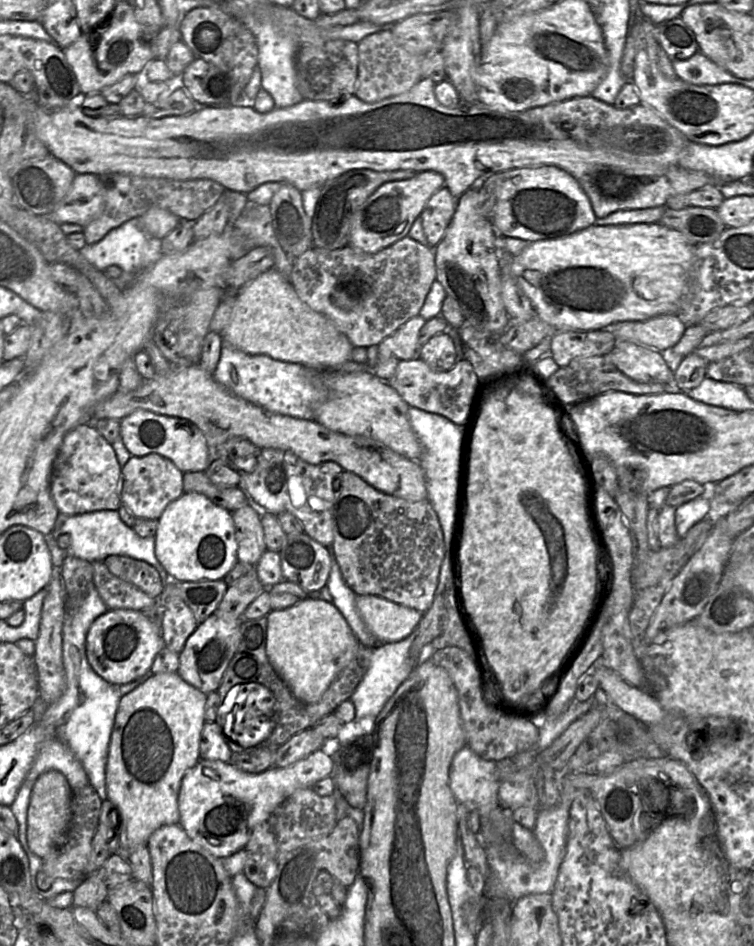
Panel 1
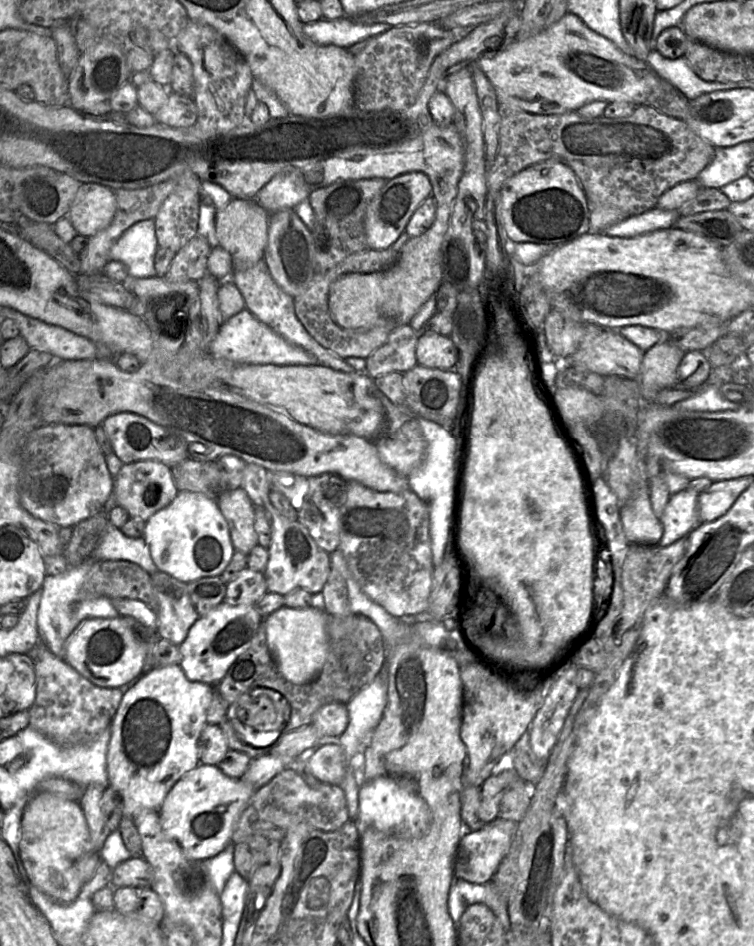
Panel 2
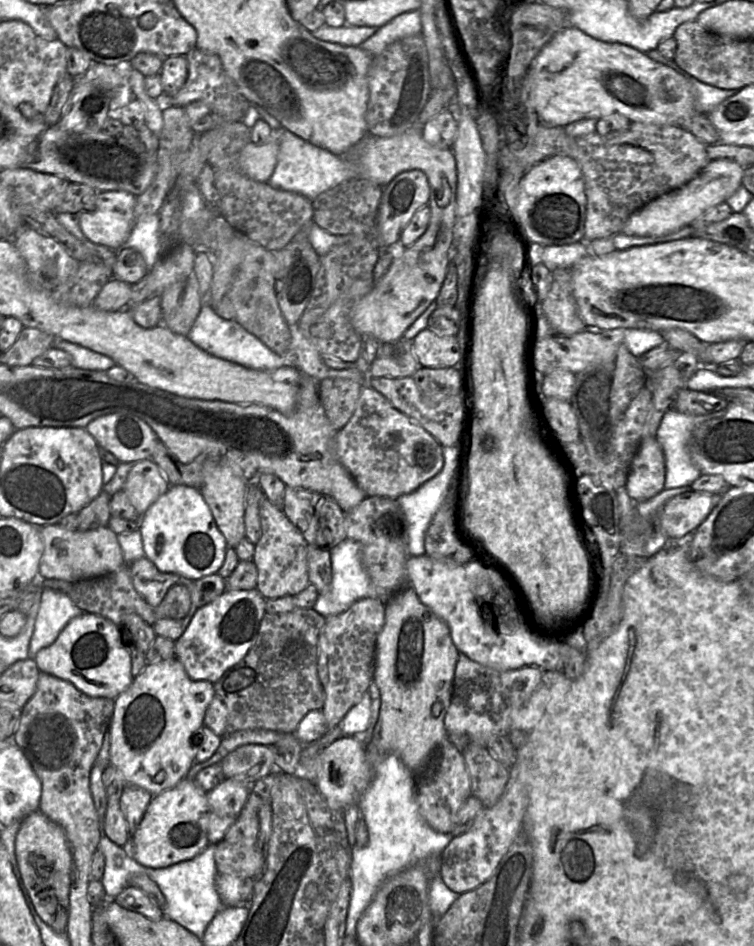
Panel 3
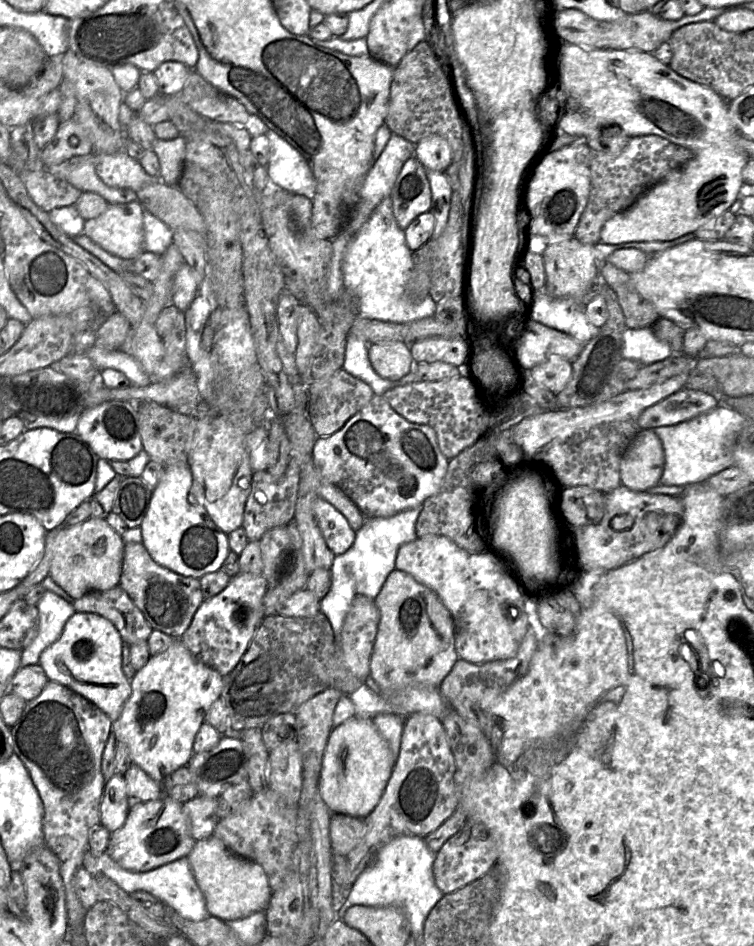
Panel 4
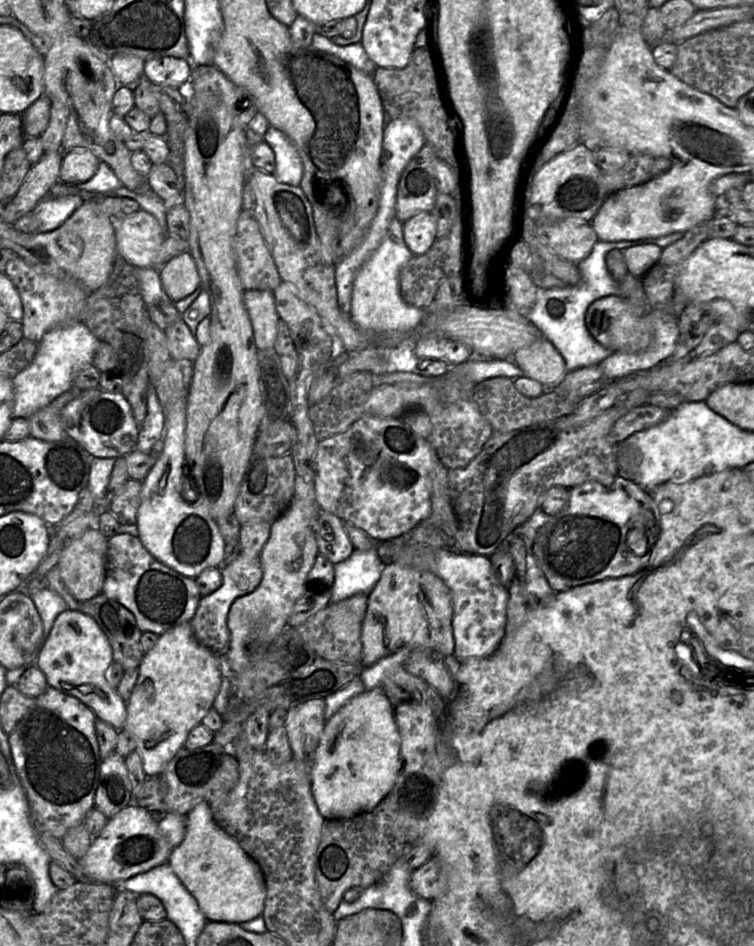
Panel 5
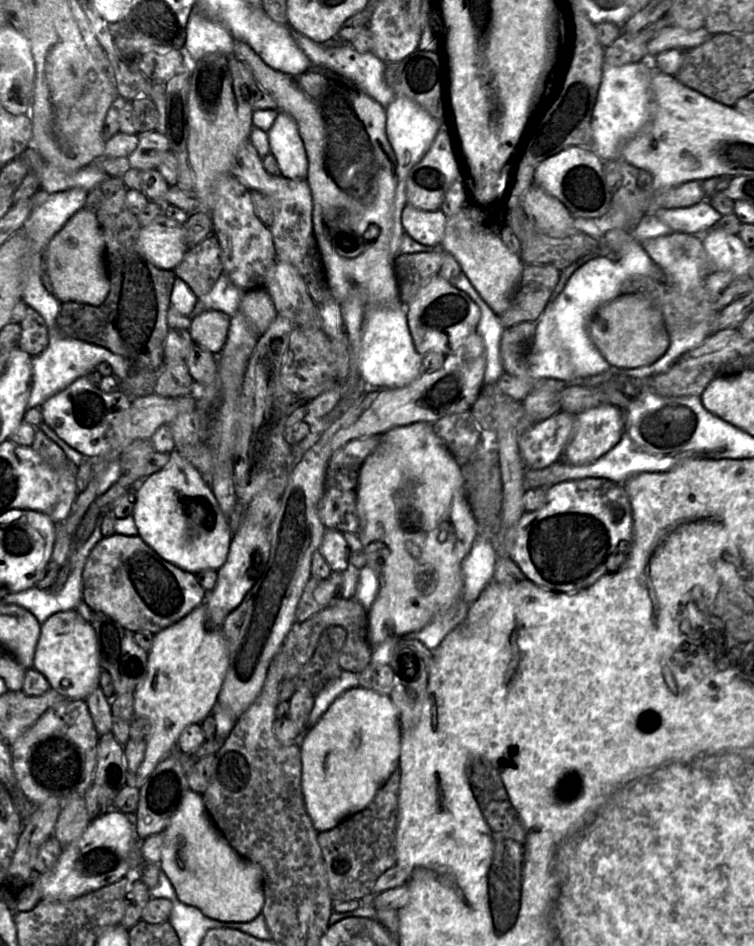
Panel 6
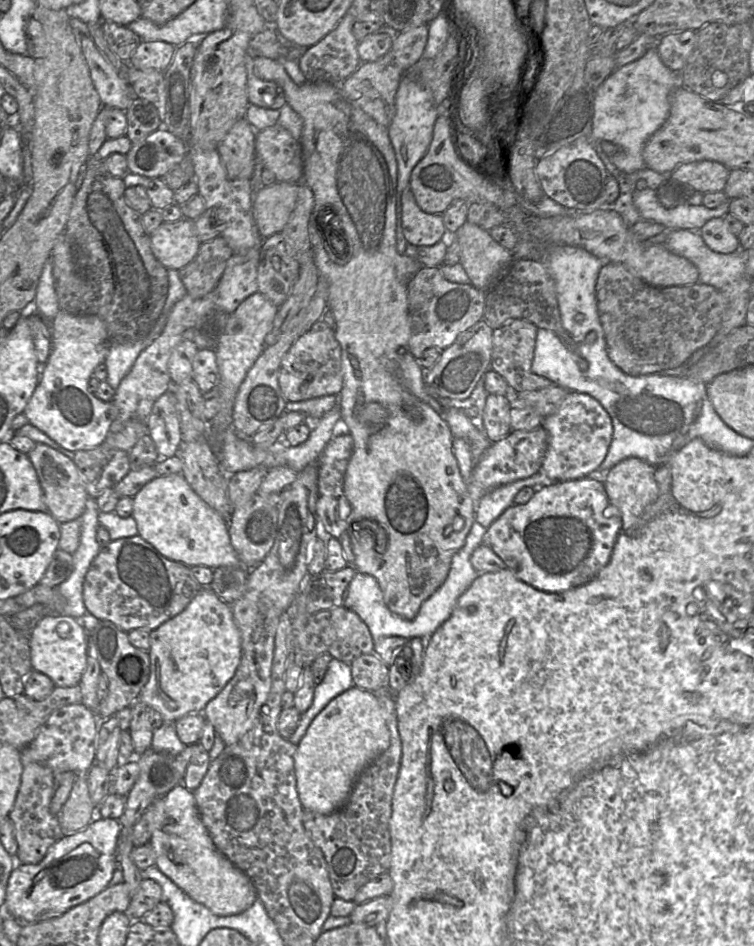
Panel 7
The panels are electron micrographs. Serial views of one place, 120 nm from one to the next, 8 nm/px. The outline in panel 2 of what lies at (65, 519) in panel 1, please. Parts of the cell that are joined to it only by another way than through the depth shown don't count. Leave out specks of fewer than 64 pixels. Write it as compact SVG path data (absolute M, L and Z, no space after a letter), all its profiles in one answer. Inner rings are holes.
M108 524L95 551L97 560L126 560L139 565L148 573L158 572L144 538L130 538L120 528Z

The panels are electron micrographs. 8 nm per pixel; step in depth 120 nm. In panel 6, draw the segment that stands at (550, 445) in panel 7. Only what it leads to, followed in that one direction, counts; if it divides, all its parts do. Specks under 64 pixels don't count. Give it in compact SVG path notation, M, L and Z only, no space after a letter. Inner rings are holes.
M610 404L600 405L576 414L575 428L559 461L582 466L592 463L611 450L620 440L625 429L621 408Z

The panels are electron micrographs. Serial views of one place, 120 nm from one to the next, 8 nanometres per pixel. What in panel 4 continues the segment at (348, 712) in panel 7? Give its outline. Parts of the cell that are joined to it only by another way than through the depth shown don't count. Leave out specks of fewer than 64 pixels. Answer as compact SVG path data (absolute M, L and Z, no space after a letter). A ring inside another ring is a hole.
M356 715L334 727L324 749L319 779L319 792L331 815L367 817L380 802L395 763L396 759L373 719Z

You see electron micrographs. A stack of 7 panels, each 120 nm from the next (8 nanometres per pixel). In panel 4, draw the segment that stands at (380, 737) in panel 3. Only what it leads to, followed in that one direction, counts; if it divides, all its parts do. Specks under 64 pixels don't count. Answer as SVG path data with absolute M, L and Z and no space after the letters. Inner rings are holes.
M393 570L385 580L381 591L374 599L376 606L380 612L380 621L378 625L377 635L372 651L370 661L370 676L378 683L381 689L381 693L392 693L398 690L406 689L417 685L428 685L433 687L439 687L445 677L453 669L454 665L459 659L457 651L455 649L455 632L454 632L454 620L451 612L443 604L438 595L429 587L422 584L411 574L400 570Z

